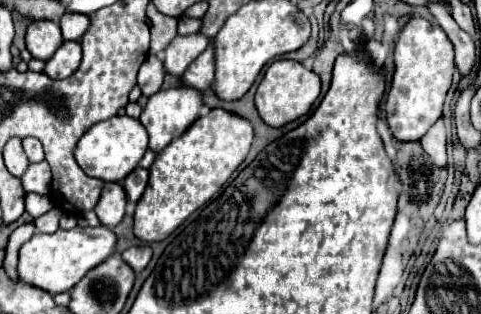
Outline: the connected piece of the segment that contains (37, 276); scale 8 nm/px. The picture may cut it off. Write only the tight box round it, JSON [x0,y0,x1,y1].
[18,225,116,295]

